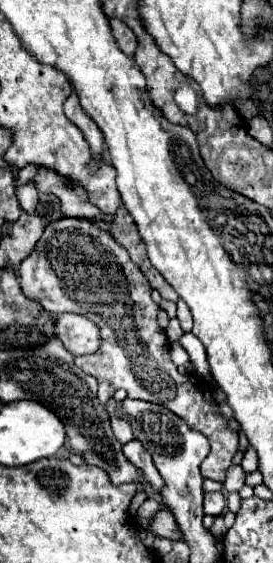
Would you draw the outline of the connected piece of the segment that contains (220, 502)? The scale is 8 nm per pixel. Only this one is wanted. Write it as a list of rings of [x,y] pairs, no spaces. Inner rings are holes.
[[[205,493],[205,513],[207,515],[221,515],[225,511],[227,503],[225,503],[225,497],[221,493]]]

